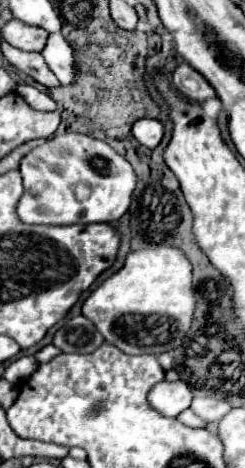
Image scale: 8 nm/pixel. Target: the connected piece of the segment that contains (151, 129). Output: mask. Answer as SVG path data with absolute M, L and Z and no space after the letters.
M141 119L133 125L135 139L149 149L155 149L161 143L163 133L165 133L165 125L157 119Z

